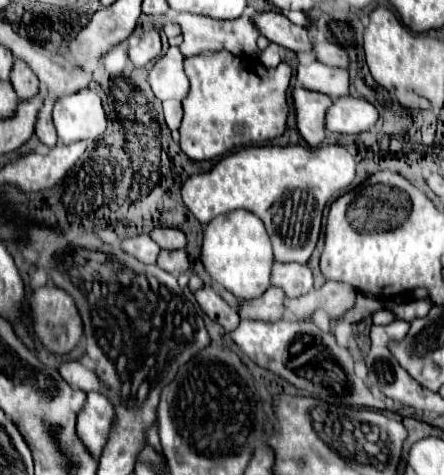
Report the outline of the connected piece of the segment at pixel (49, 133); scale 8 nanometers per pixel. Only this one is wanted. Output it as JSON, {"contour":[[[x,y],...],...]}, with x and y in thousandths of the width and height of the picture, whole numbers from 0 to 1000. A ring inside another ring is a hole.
{"contour":[[[106,198],[106,206],[97,206],[97,232],[88,232],[88,248],[83,248],[83,261],[79,261],[79,282],[101,307],[124,307],[128,303],[124,265],[115,257],[119,219],[124,219],[124,206]]]}

